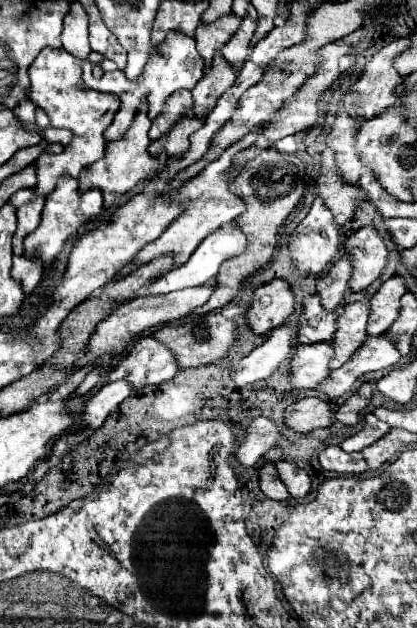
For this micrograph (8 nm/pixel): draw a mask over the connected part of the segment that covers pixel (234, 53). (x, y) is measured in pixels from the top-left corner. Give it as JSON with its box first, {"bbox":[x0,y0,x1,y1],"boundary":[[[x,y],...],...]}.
{"bbox":[223,16,255,66],"boundary":[[[245,16],[241,26],[237,28],[237,34],[233,34],[233,38],[225,44],[223,56],[227,58],[227,62],[231,62],[233,66],[241,66],[241,62],[245,62],[245,58],[249,58],[251,50],[249,50],[249,42],[253,38],[255,32],[255,20],[251,16]]]}

